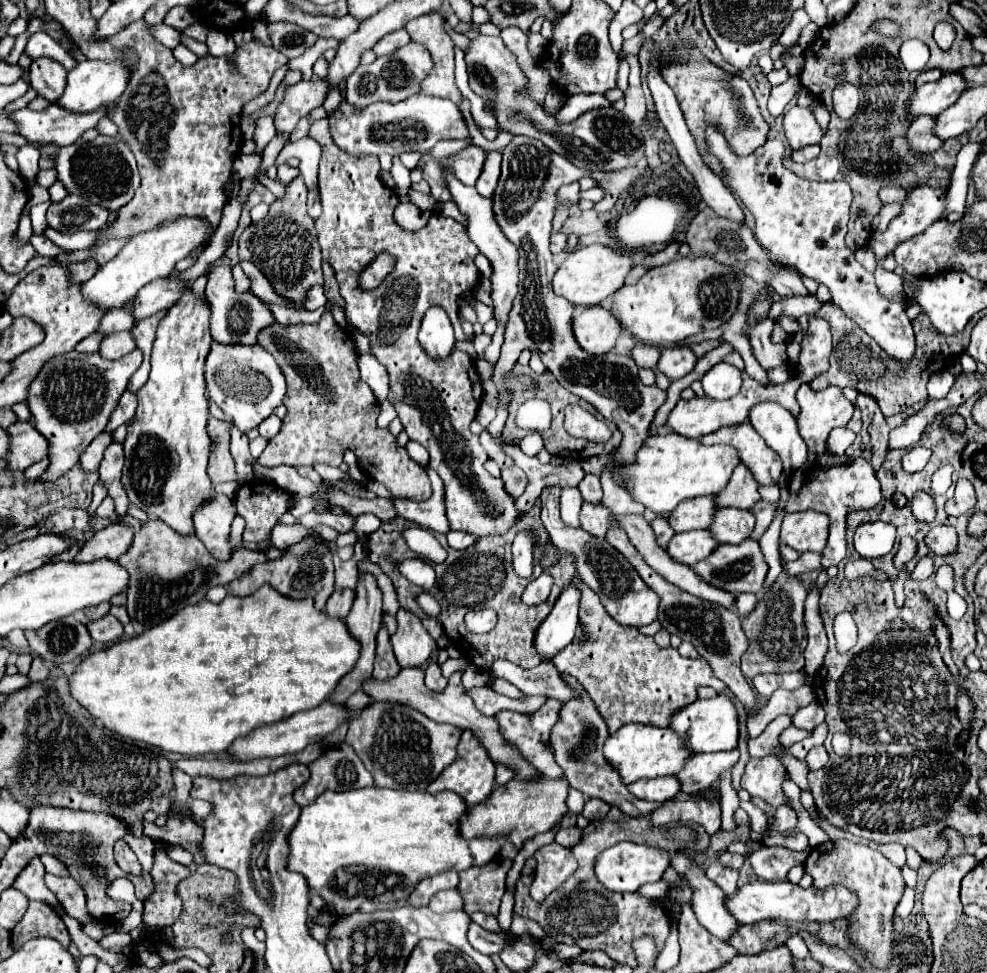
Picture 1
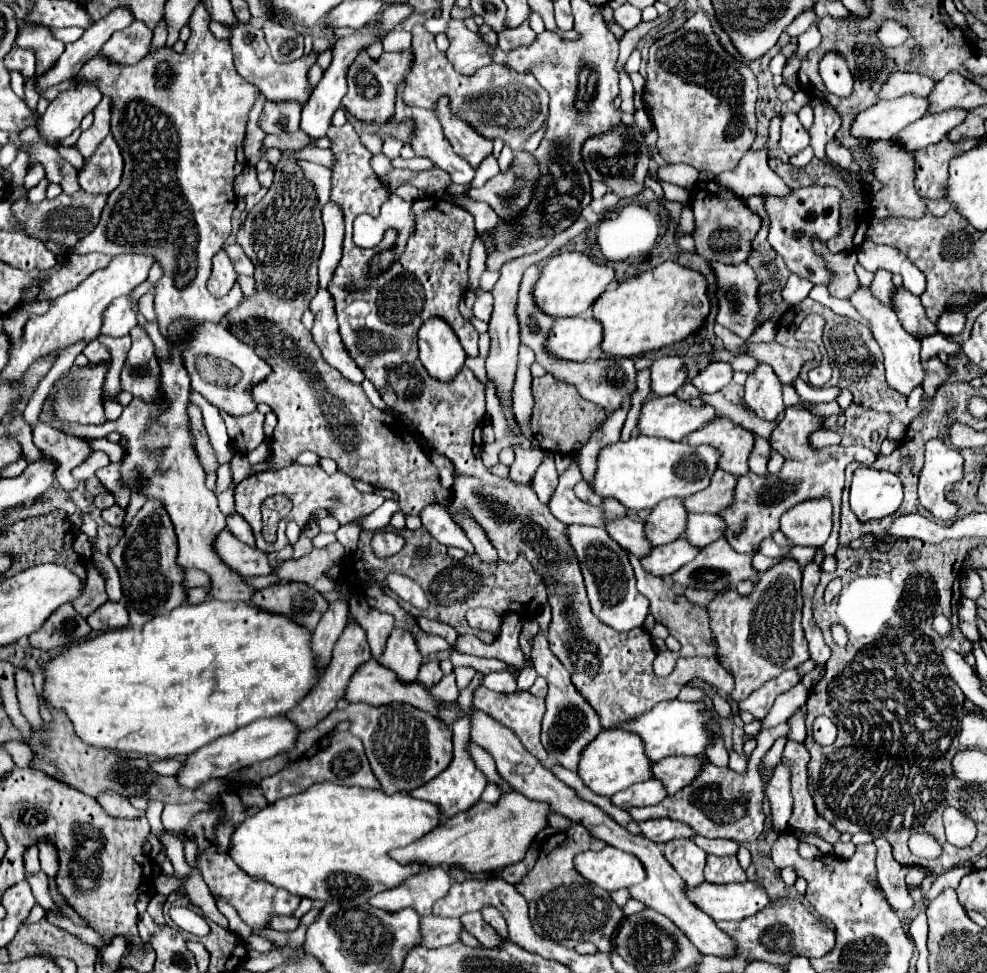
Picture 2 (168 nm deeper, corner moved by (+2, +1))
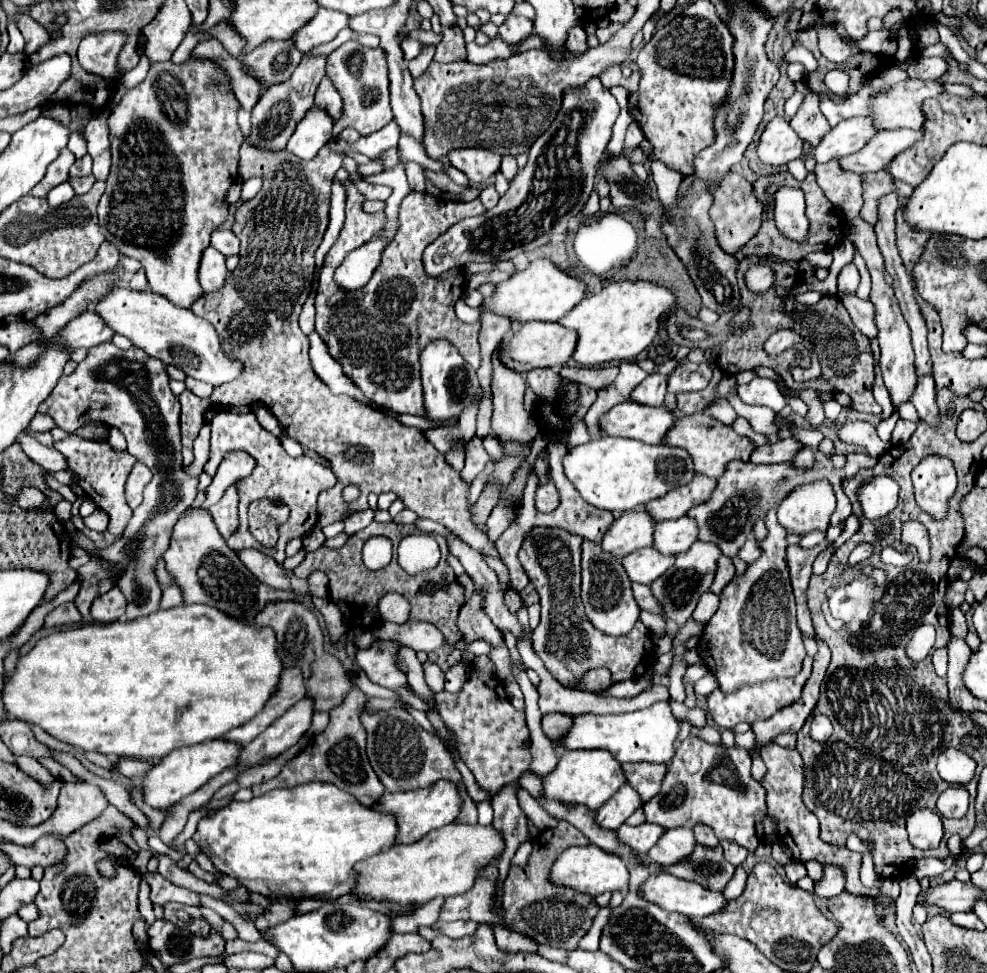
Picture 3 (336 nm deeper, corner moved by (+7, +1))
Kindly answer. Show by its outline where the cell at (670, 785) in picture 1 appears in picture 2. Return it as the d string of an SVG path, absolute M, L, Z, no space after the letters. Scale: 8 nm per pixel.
M645 780L639 784L633 784L621 792L617 792L615 796L611 796L611 804L619 806L623 810L629 808L641 808L641 806L653 806L657 802L661 802L667 796L663 784L659 784L659 780Z

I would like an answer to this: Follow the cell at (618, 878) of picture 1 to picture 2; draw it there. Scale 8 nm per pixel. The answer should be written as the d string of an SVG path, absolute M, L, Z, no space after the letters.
M605 846L599 852L581 852L573 862L585 880L605 888L607 892L635 886L645 880L641 862L633 854L627 854L613 846Z

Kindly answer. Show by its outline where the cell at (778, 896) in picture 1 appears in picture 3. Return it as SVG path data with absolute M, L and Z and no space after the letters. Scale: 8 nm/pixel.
M672 874L650 876L642 886L642 896L654 904L660 904L668 912L678 912L694 920L702 920L728 906L722 892L676 878Z

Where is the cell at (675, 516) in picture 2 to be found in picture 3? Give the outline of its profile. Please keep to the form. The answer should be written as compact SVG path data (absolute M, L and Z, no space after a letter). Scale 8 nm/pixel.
M624 512L614 520L612 528L606 532L602 546L606 552L612 552L616 558L622 558L638 548L654 544L656 520L650 512Z

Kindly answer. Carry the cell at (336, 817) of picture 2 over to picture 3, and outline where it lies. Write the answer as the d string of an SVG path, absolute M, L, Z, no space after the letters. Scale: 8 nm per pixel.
M308 782L288 790L272 790L250 802L230 802L230 806L220 808L216 816L204 816L198 822L194 842L214 862L216 870L240 880L252 892L336 902L336 898L350 894L356 888L358 872L354 870L354 864L392 848L396 832L398 822L390 812L376 812L372 806L360 804L350 792L340 790L336 784Z

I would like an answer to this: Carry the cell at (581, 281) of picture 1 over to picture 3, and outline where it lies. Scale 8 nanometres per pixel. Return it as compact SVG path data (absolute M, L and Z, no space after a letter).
M540 258L534 260L526 270L514 274L506 282L502 282L494 296L486 302L486 306L502 316L520 320L520 322L530 322L530 320L542 320L542 322L558 322L564 318L580 300L586 296L586 284L568 272L560 270L552 260Z

